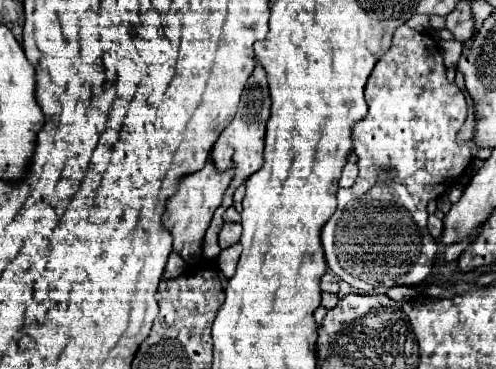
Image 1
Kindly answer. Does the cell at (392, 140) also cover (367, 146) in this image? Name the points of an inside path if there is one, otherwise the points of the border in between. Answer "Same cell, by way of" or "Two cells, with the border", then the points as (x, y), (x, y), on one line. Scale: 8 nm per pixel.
Same cell, by way of (379, 145)

